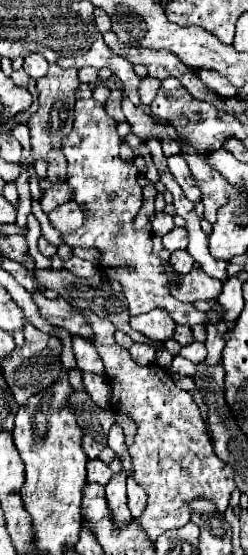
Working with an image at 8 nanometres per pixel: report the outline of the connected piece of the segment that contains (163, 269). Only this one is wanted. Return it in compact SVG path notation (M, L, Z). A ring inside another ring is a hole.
M93 98L77 100L75 104L75 120L69 136L63 138L61 148L67 158L67 184L71 190L71 200L75 200L85 212L85 224L69 234L61 234L63 242L71 248L97 248L101 252L101 268L107 278L121 282L123 296L129 302L129 314L137 316L143 312L151 312L153 308L163 308L171 314L177 324L209 324L211 318L207 314L197 312L193 304L179 302L169 292L169 286L177 286L179 272L163 262L151 250L151 220L145 228L135 228L133 220L143 204L141 186L137 184L139 168L135 162L125 162L119 154L121 138L117 134L117 122L105 112L105 106Z

